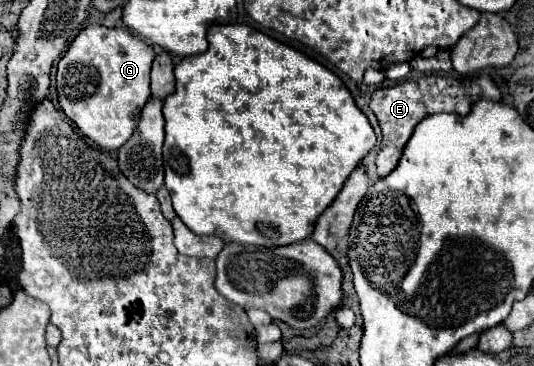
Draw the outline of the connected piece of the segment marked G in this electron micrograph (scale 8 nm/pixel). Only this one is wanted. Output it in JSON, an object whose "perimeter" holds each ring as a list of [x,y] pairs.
{"perimeter":[[[88,24],[58,64],[58,100],[64,114],[100,150],[118,150],[134,132],[140,110],[150,100],[154,48],[130,30]]]}

